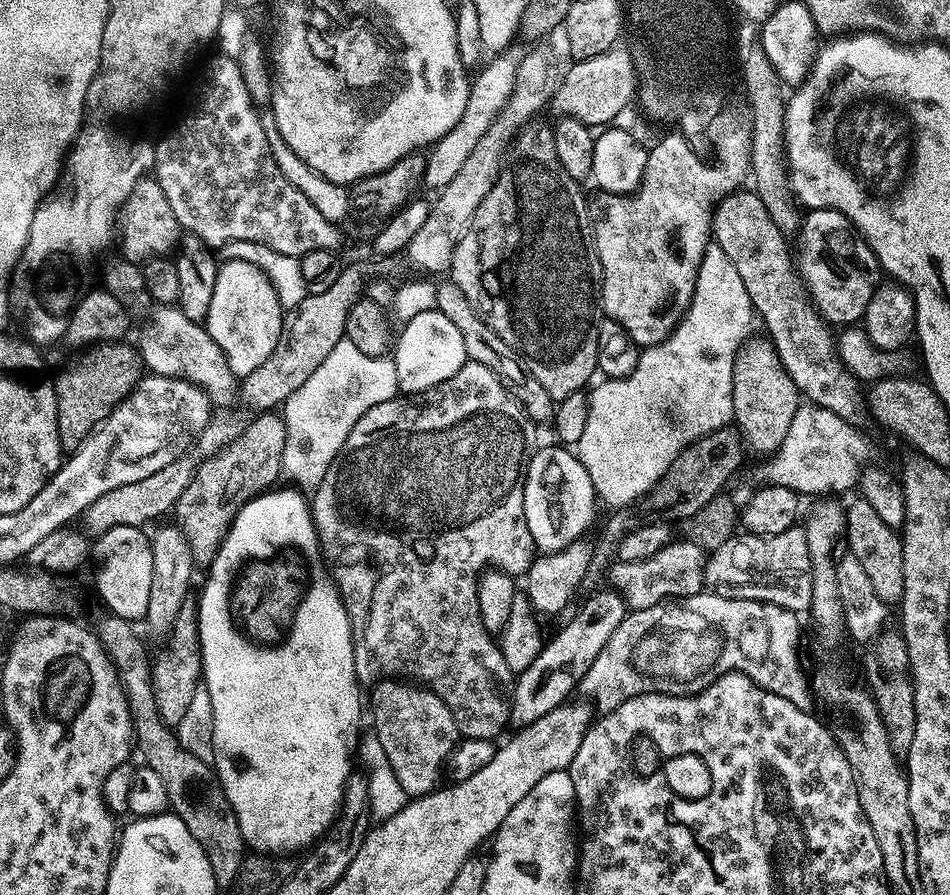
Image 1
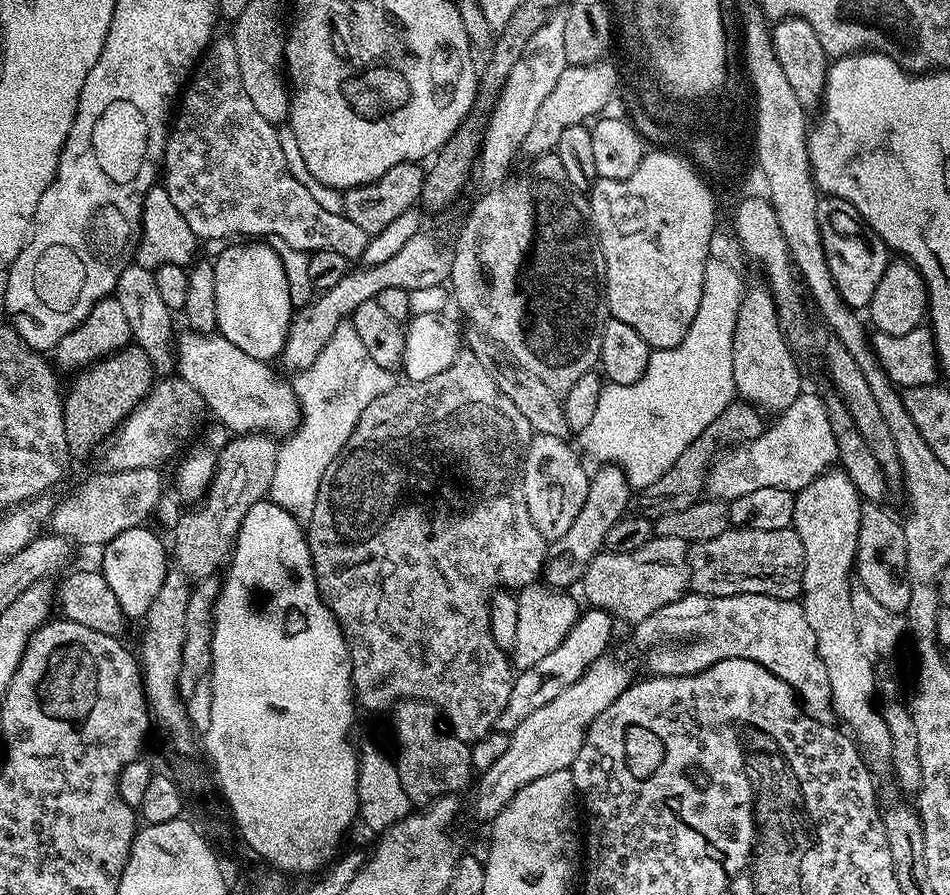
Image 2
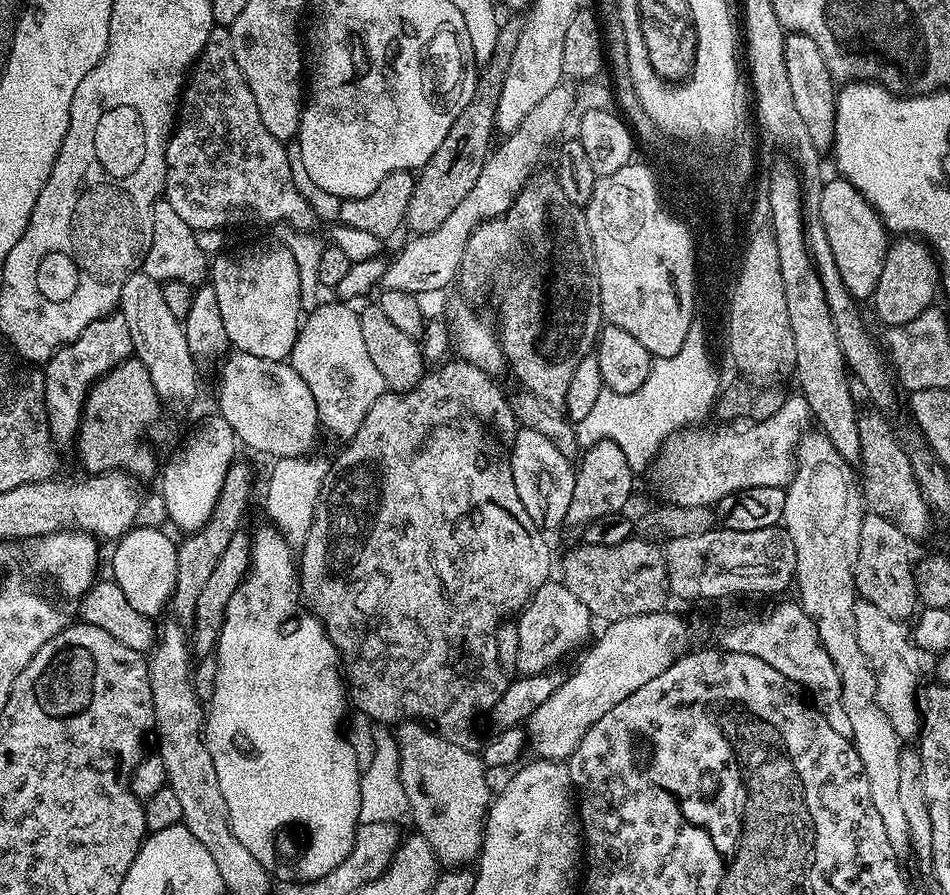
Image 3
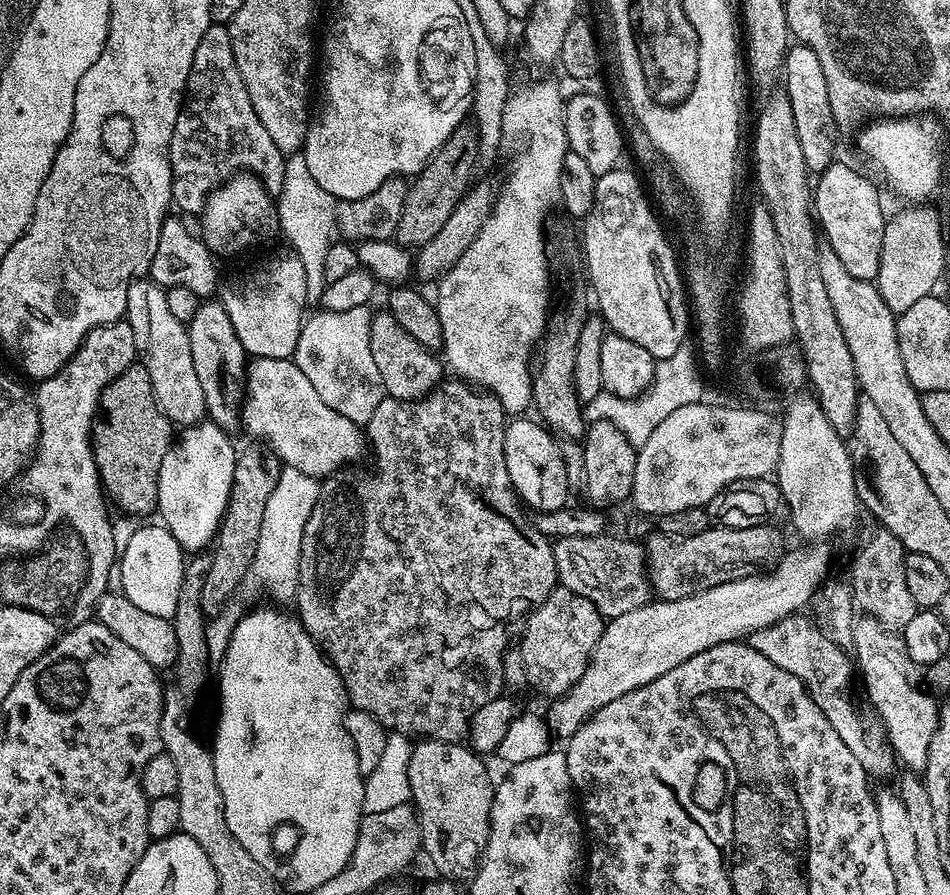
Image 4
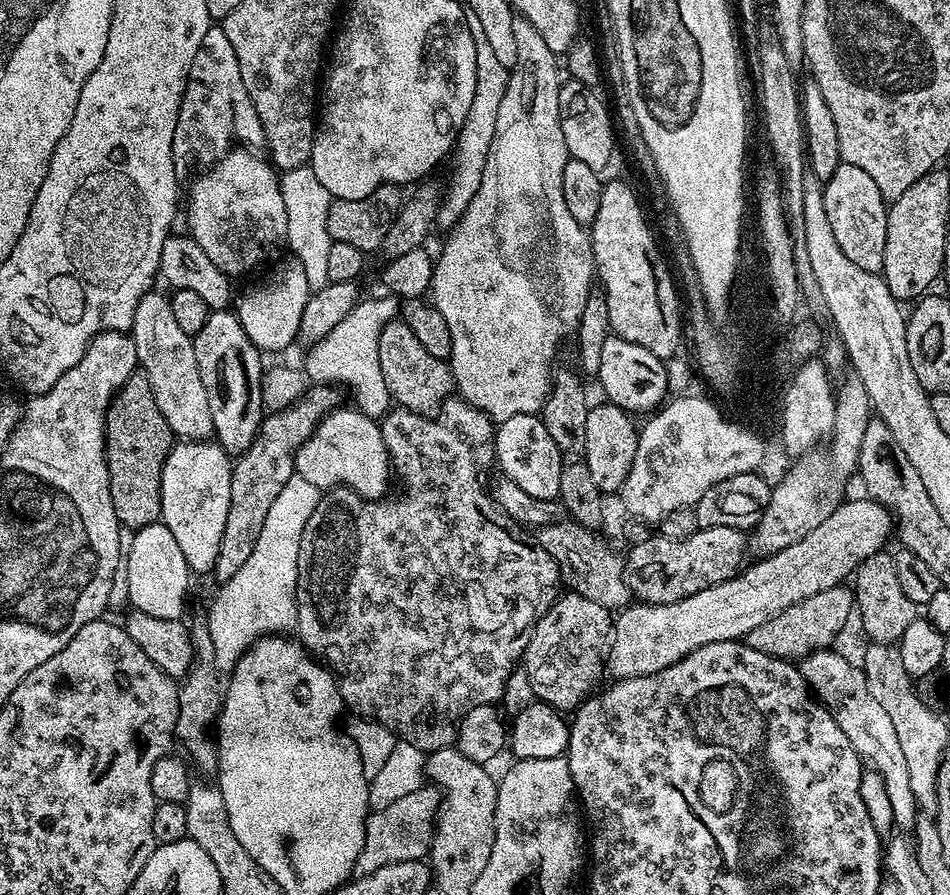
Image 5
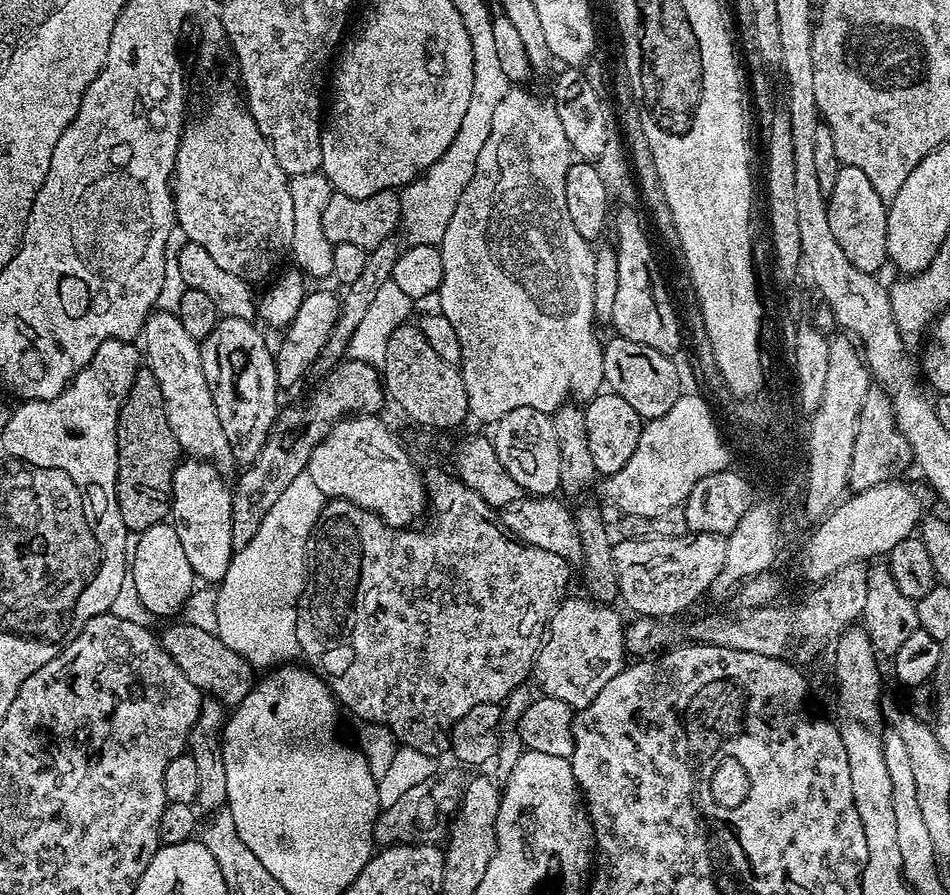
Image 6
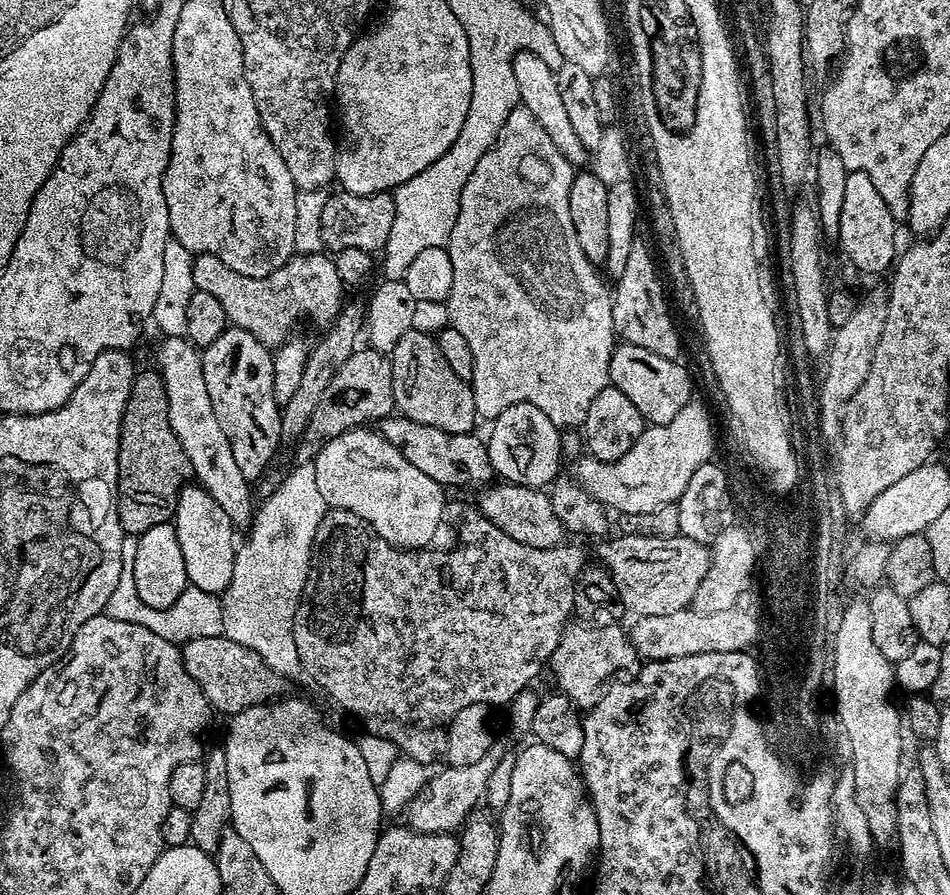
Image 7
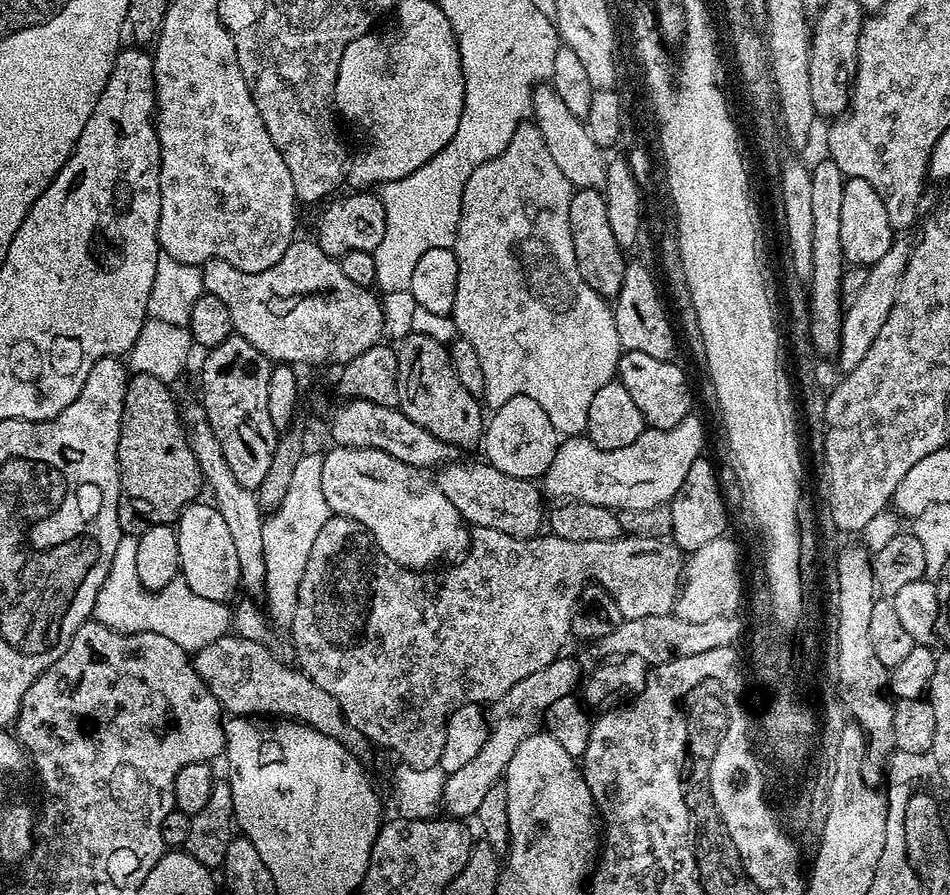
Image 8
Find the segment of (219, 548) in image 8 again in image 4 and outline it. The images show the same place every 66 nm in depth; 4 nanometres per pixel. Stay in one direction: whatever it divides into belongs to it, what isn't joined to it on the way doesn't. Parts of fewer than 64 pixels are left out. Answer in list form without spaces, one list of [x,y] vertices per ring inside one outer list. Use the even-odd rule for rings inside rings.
[[[211,422],[192,424],[185,427],[182,434],[184,437],[172,443],[166,450],[166,458],[162,458],[156,507],[163,527],[174,534],[185,553],[196,554],[207,549],[220,531],[220,520],[232,489],[238,448],[232,445],[233,437],[229,433]]]

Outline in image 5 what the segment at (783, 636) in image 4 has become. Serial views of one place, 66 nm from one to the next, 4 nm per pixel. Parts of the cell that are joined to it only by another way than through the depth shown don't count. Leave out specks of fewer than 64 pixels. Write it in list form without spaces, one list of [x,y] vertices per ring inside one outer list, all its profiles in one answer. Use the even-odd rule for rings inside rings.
[[[836,650],[811,652],[799,661],[798,667],[812,695],[832,713],[838,726],[842,726],[842,734],[850,738],[850,746],[854,746],[861,761],[881,776],[886,795],[890,798],[895,827],[900,830],[915,829],[918,807],[914,793],[910,790],[905,755],[902,754],[890,716],[867,689],[864,669],[855,663],[852,665],[846,657],[839,656]]]

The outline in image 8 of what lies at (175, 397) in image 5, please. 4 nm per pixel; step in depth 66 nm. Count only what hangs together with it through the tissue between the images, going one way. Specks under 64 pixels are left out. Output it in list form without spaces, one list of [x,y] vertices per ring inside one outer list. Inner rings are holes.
[[[203,407],[185,409],[184,420],[190,425],[188,433],[191,448],[198,458],[199,468],[203,472],[207,491],[212,491],[211,499],[214,507],[220,511],[220,520],[230,526],[230,538],[238,553],[238,566],[240,567],[240,588],[243,591],[264,592],[266,582],[266,558],[262,550],[262,530],[265,517],[260,511],[260,504],[256,500],[256,493],[251,488],[242,486],[227,465],[226,456],[222,452],[217,438],[214,437],[213,428],[210,426]]]

